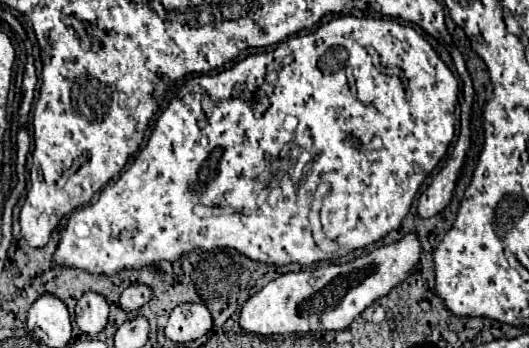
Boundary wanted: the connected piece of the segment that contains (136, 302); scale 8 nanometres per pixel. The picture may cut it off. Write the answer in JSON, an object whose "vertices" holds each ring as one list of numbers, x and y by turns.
{"vertices":[[128,286,120,296,120,308,124,312,136,312,146,302,150,302,150,296,152,292,148,286]]}

